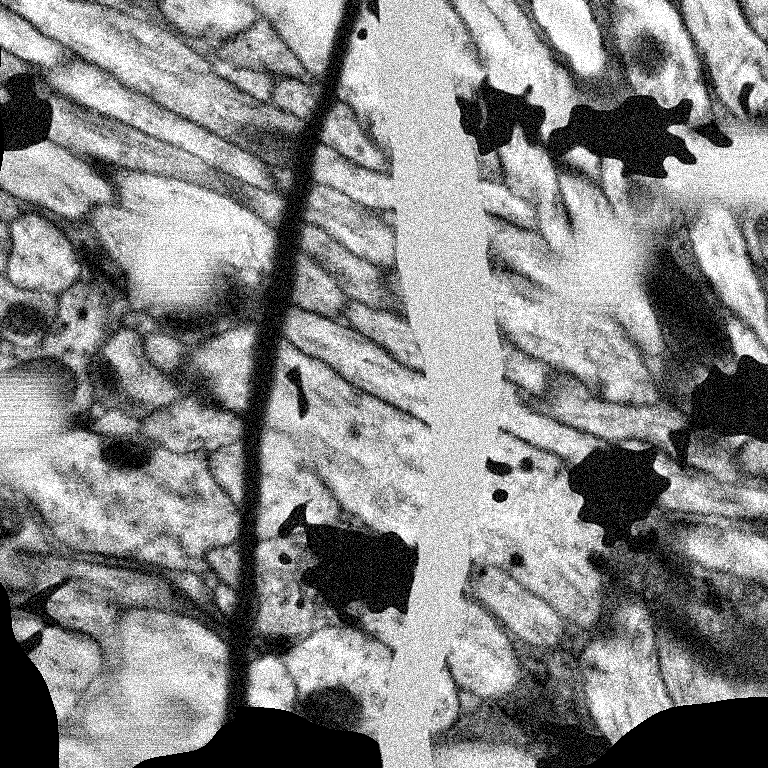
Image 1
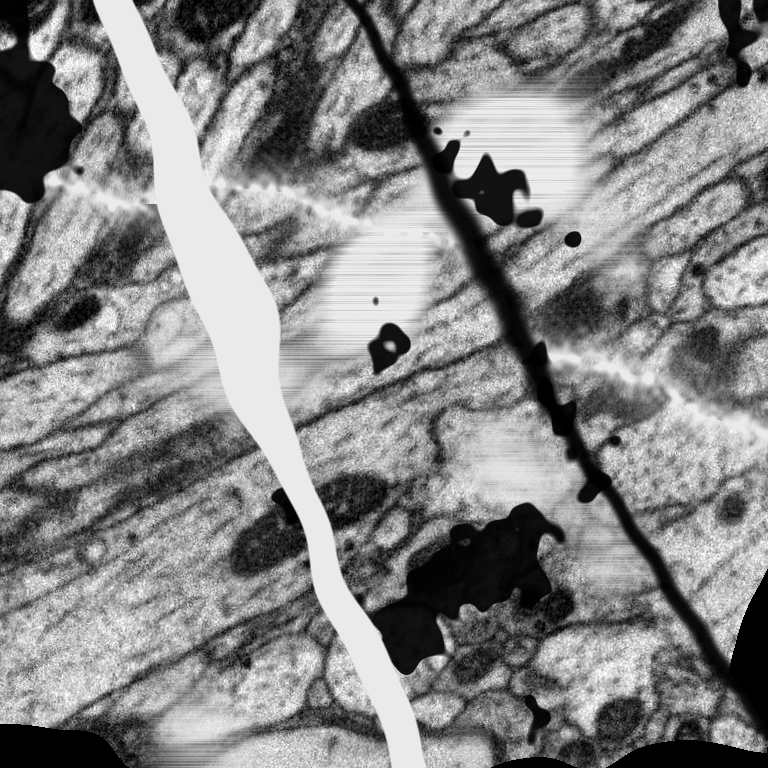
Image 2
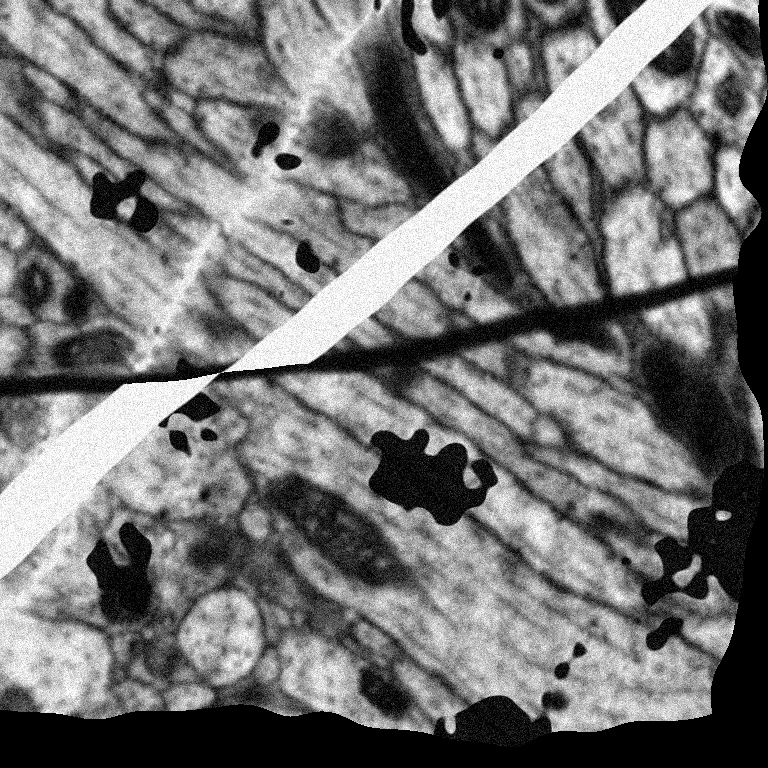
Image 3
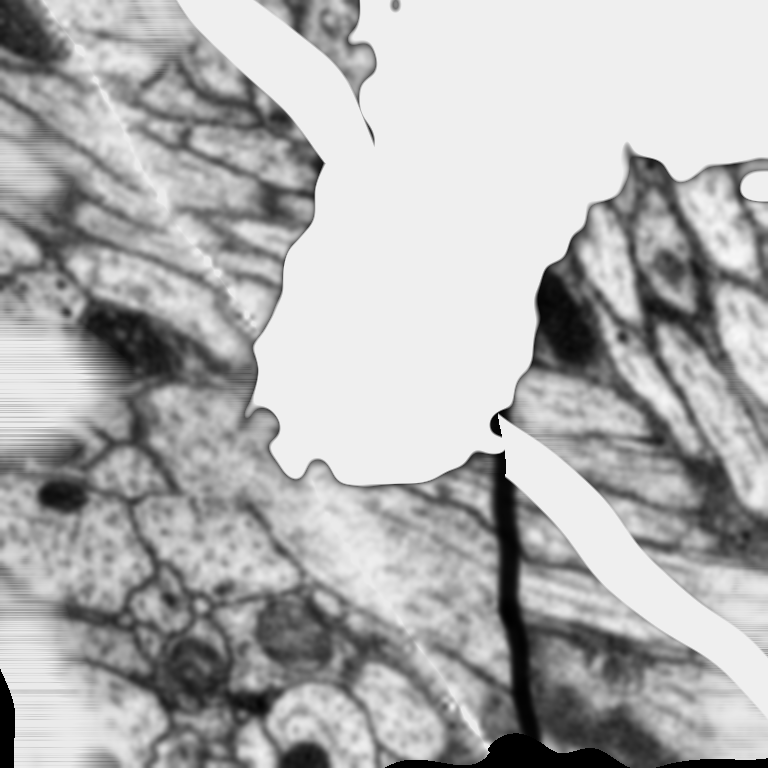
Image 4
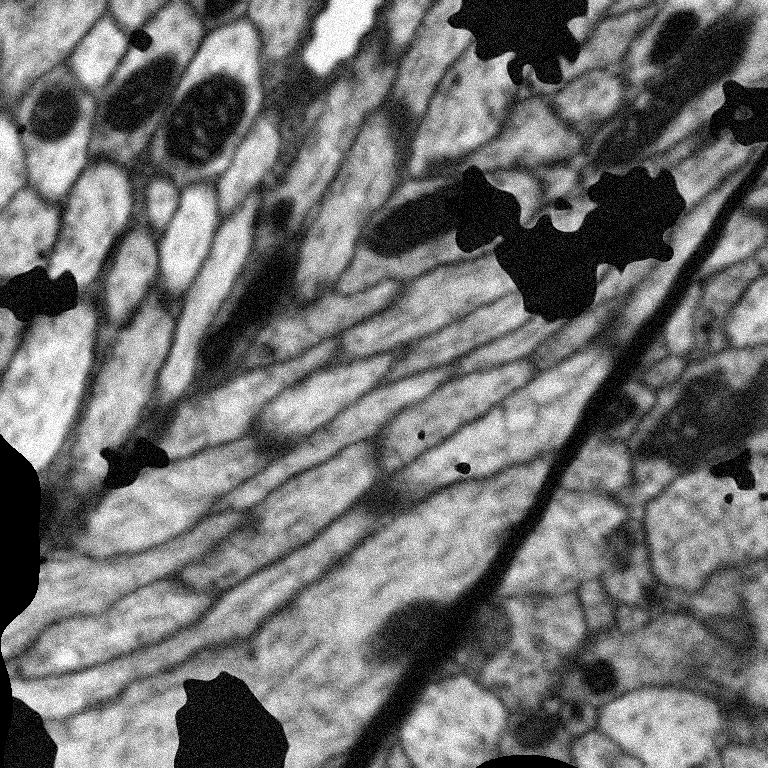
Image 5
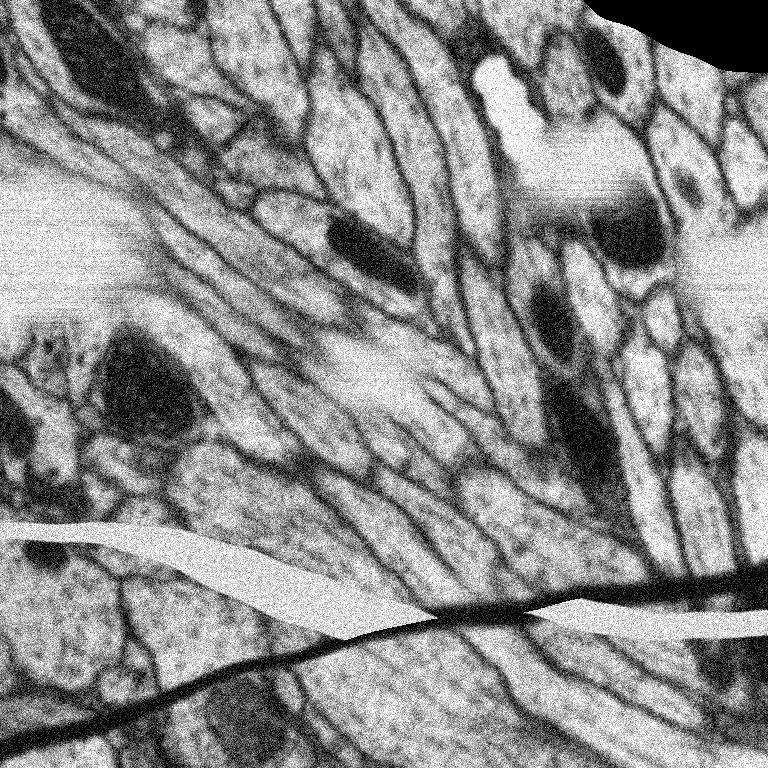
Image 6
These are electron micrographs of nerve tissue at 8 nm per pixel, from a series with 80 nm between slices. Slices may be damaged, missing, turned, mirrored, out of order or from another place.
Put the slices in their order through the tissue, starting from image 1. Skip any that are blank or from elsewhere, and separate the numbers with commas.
1, 4, 6, 5, 2, 3

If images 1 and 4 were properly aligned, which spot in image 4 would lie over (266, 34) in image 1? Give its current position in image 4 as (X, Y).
(168, 76)

